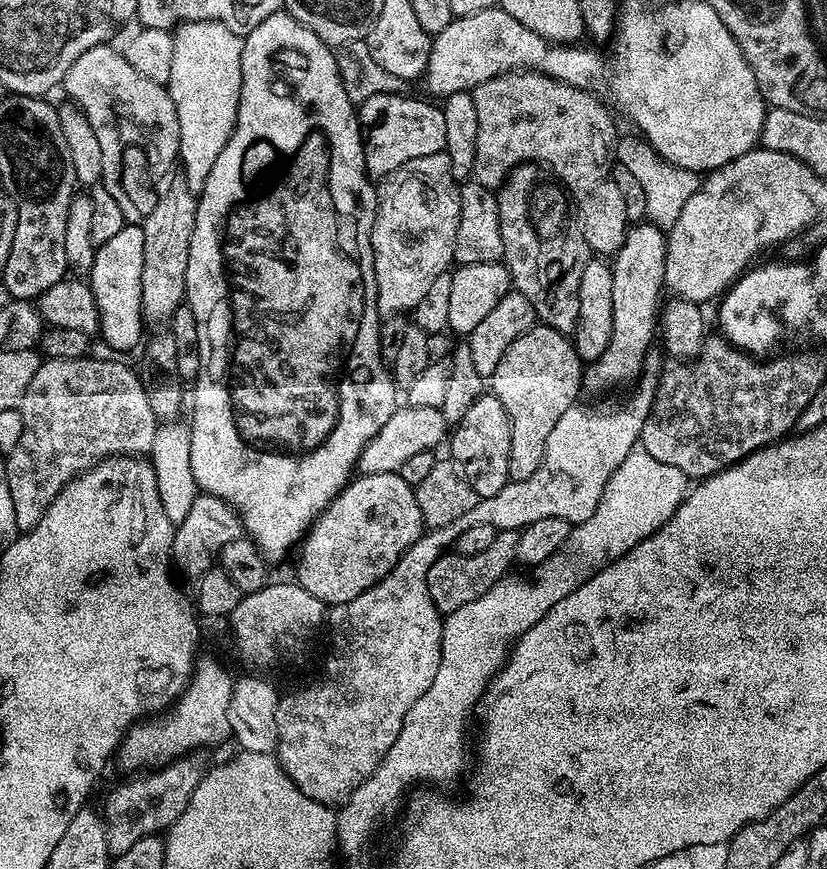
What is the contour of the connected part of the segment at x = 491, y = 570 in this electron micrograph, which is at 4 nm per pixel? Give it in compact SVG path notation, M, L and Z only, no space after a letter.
M500 530L497 531L492 545L487 550L482 550L482 554L440 556L438 562L434 562L434 566L430 566L428 571L430 598L437 610L441 614L458 610L458 606L466 606L466 602L474 602L474 598L482 598L486 590L490 590L499 580L505 579L509 575L508 567L516 564L519 538L519 531Z

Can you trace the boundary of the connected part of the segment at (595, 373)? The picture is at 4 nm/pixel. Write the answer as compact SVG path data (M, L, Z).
M641 222L639 224L631 225L628 229L628 233L624 236L624 244L619 250L614 253L611 257L610 263L612 265L612 277L614 278L613 283L613 305L614 305L614 330L610 334L610 343L606 346L605 353L602 354L602 358L591 361L583 369L582 372L582 388L585 393L589 392L590 395L596 396L599 392L612 392L615 388L620 388L623 384L631 385L633 381L639 377L640 373L644 370L644 359L647 358L649 352L653 351L654 344L652 344L652 339L657 339L658 336L658 313L662 308L662 299L660 300L660 288L662 292L662 287L664 283L664 267L666 266L666 254L668 253L668 238L665 229L660 229L656 224L648 224L649 222Z

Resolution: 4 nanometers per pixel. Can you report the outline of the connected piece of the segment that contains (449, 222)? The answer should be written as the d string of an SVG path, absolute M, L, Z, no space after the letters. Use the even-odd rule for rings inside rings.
M445 151L406 162L379 185L372 253L376 305L381 317L411 313L430 285L453 267L459 213L458 181L452 176Z

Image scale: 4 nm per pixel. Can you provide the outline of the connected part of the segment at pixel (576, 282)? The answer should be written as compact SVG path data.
M525 162L509 171L507 180L498 189L496 201L504 247L502 260L510 273L515 291L529 300L539 323L548 324L565 334L575 332L578 322L578 286L582 286L582 270L586 270L588 265L590 249L567 191L539 163Z

